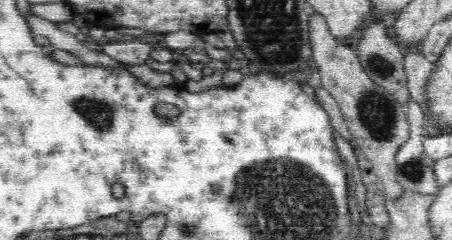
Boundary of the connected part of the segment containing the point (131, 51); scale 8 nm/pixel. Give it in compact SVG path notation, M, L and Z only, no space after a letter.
M136 38L125 41L102 41L102 53L129 66L142 65L151 56L153 46Z

